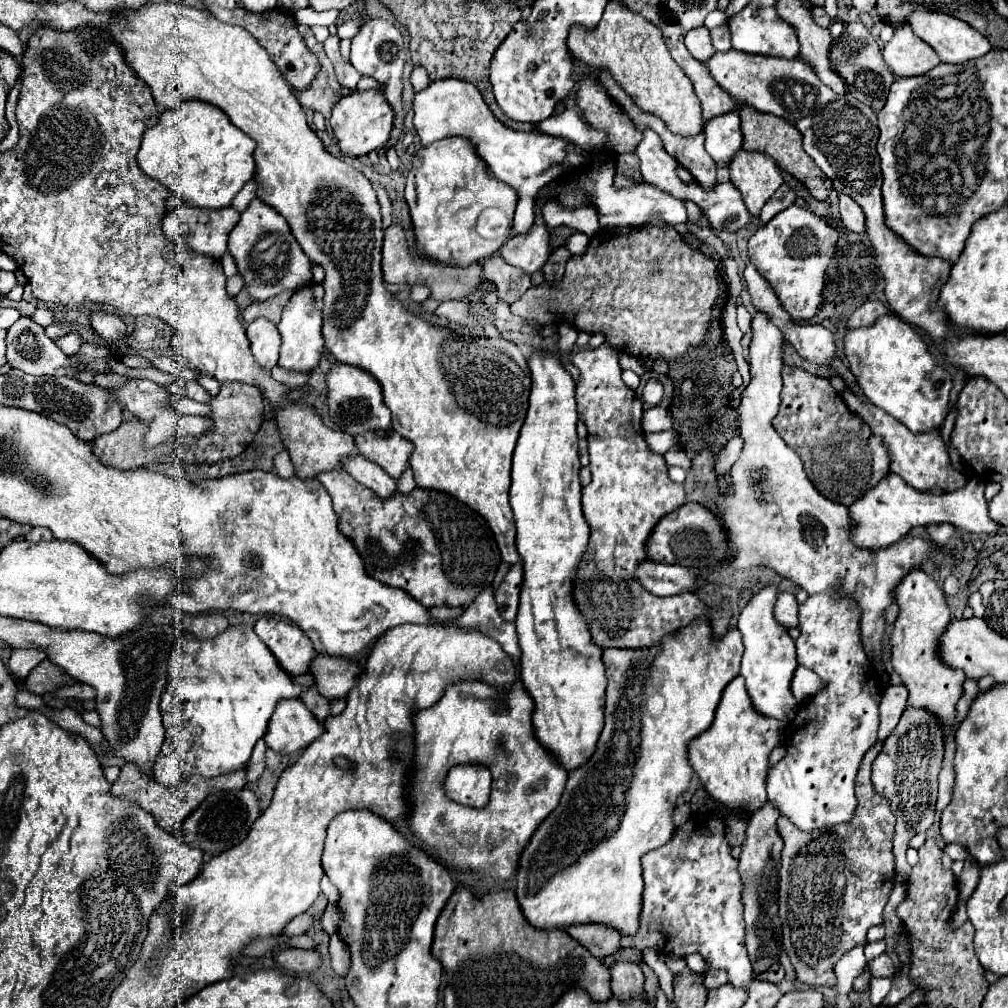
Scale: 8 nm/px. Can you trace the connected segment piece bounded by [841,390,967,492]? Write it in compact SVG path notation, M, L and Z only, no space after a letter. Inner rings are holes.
M845 390L841 396L843 396L845 404L849 406L849 410L855 412L871 428L871 432L875 436L883 438L885 448L887 448L887 452L891 456L891 468L889 470L893 474L899 474L909 486L913 486L915 490L929 490L929 488L937 486L943 492L951 492L951 490L957 490L963 484L967 484L967 478L951 466L947 448L945 448L943 438L941 438L939 432L919 432L919 434L913 434L899 420L887 416L887 412L883 412L881 408L875 408L863 396L859 396L859 394L851 392L851 390Z

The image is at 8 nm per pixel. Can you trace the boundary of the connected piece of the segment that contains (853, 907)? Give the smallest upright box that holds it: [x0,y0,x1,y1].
[777,742,895,986]

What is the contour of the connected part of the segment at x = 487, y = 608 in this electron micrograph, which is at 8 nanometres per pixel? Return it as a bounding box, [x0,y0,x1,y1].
[457,586,521,660]

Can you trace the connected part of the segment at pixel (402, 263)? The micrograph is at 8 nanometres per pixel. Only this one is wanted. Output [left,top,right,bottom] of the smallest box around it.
[383,224,489,304]

